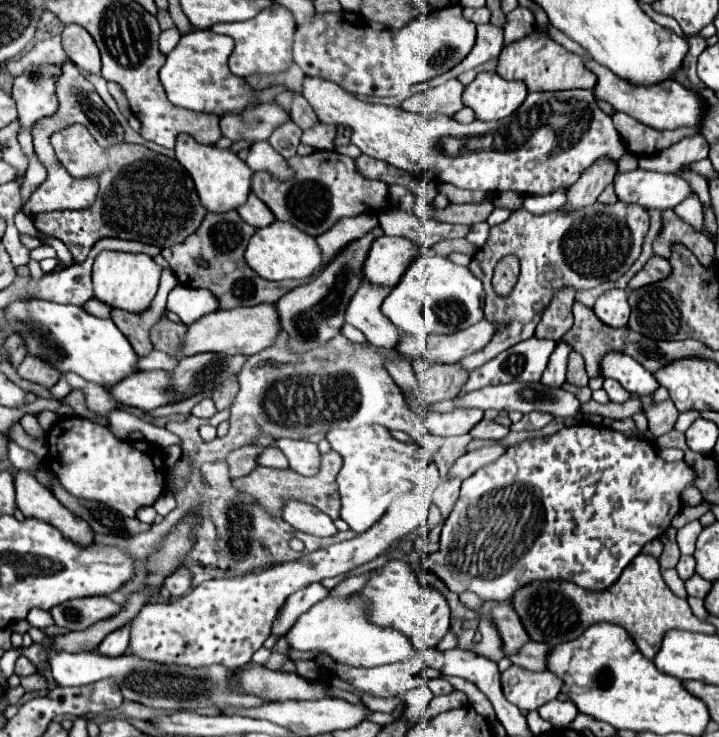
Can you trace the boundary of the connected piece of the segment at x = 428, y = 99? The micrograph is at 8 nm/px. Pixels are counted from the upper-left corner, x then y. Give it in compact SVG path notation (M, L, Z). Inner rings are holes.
M457 78L447 80L445 84L437 86L437 88L429 88L427 92L419 92L409 96L401 108L409 110L409 112L417 112L417 114L447 114L453 116L455 112L459 112L465 104L463 104L463 84Z

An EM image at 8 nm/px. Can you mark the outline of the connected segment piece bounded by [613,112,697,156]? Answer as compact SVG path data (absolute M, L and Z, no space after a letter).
M615 112L613 124L617 132L621 132L621 138L625 140L625 146L629 152L639 154L653 154L669 148L671 144L679 142L681 136L691 136L697 132L685 132L685 128L679 130L655 130L649 126L643 126L641 122L633 120L631 116L625 116L621 112Z

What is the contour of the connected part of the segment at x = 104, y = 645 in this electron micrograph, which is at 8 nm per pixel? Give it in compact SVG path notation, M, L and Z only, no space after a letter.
M123 626L121 630L115 630L105 638L99 644L97 652L101 652L103 656L123 656L127 650L127 642L129 642L129 626Z

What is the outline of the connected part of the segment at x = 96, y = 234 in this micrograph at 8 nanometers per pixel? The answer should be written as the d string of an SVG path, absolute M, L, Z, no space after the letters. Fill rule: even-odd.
M71 124L57 130L51 136L51 144L59 162L67 164L67 172L71 176L81 178L87 174L97 174L101 184L97 200L91 208L33 216L37 230L65 242L75 262L83 262L89 248L103 236L141 240L161 248L179 244L201 226L207 214L189 172L185 172L185 168L181 168L181 164L177 164L173 158L157 154L141 144L127 142L105 150L81 124Z

